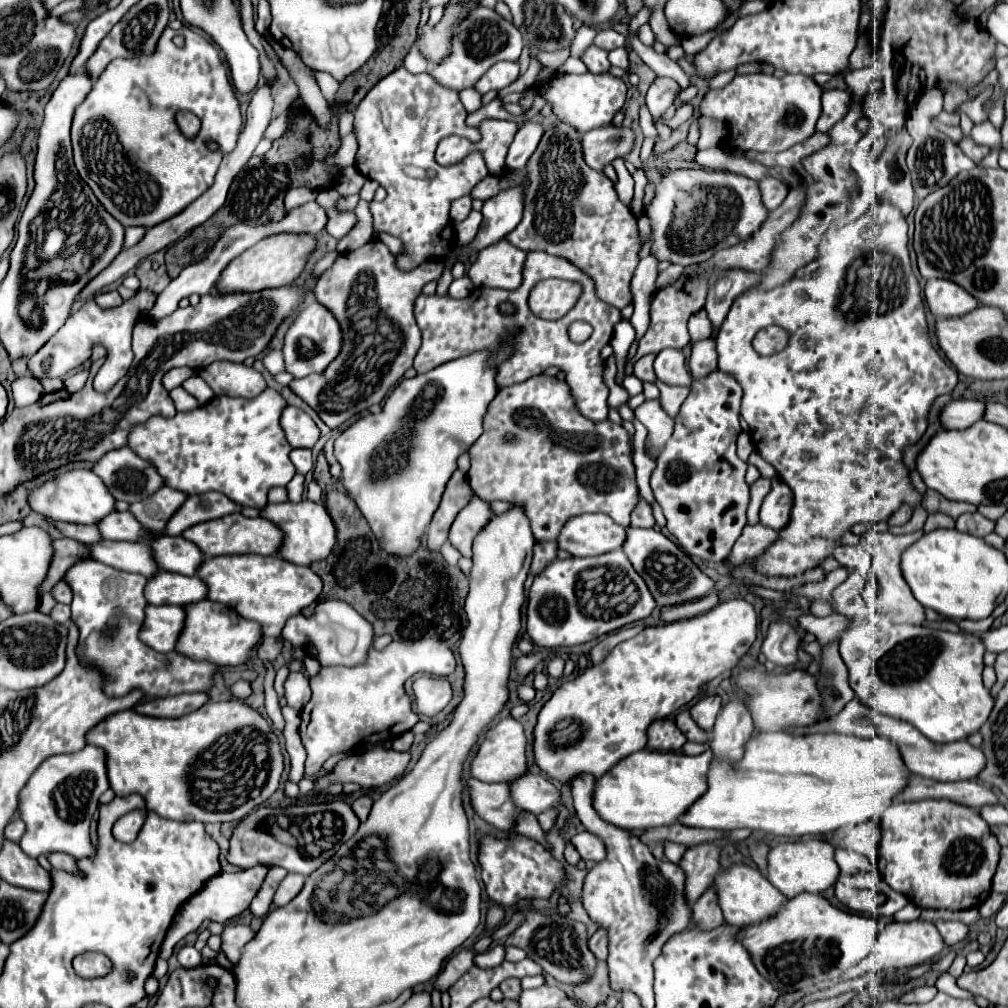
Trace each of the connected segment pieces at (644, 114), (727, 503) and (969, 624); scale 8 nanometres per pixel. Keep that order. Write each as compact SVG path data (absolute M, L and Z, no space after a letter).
M646 108L640 112L640 128L642 128L646 138L654 138L654 140L658 138L658 132L656 132L656 128L652 124L652 116L650 116L650 112Z
M720 370L712 372L702 380L694 380L688 398L684 400L678 416L674 418L674 434L656 458L656 468L650 478L650 486L656 502L662 506L668 520L666 528L676 536L678 544L688 556L698 556L702 560L720 562L734 546L746 524L746 508L750 504L746 476L746 462L736 456L736 440L742 432L740 428L740 398L742 390L736 380Z
M992 618L986 620L960 620L958 626L970 634L984 634L992 626Z

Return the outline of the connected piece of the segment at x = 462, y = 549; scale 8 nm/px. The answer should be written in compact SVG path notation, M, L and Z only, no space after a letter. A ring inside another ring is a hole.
M474 494L472 502L460 510L452 528L450 528L450 544L466 558L472 558L472 544L480 530L494 516L490 502L482 502L478 494Z

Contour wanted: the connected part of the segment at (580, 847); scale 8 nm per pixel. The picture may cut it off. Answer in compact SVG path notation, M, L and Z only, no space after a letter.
M580 832L572 838L572 844L576 846L576 850L580 852L580 856L584 860L592 860L592 862L600 862L606 856L606 848L602 846L602 840L596 834L590 832Z

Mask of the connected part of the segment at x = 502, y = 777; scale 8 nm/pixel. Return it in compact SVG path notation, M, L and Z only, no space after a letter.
M504 718L496 726L492 726L486 732L486 740L482 742L472 768L472 776L482 782L514 782L514 778L520 778L528 772L526 766L526 734L524 726L514 718Z

